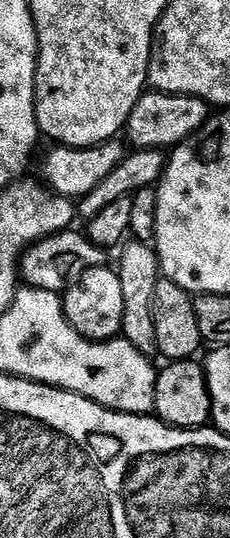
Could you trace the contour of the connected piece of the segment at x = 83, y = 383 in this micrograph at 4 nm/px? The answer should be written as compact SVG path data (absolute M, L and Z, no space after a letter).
M37 291L36 296L49 303L49 311L37 319L37 351L31 367L32 383L45 383L73 391L85 399L94 399L112 411L126 415L149 415L157 398L158 372L138 348L114 337L108 341L86 339L69 324L62 296L55 291Z

